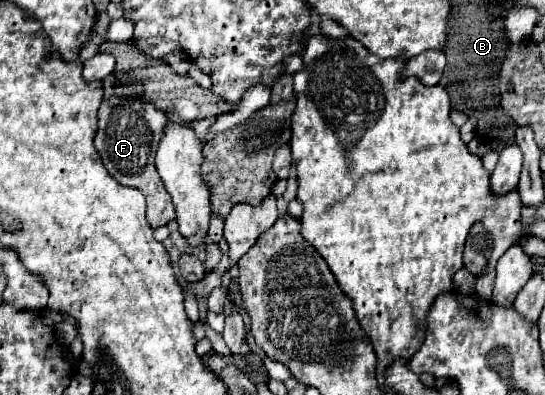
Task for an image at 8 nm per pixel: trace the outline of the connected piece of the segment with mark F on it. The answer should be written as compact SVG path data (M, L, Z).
M110 97L102 101L102 107L98 111L98 133L94 139L94 145L102 155L102 163L108 169L108 173L120 185L136 187L142 191L142 195L146 197L146 215L154 229L168 225L176 217L172 199L164 189L164 183L156 173L154 165L158 141L162 139L164 129L166 129L166 115L160 109L156 109L152 103L140 99Z

